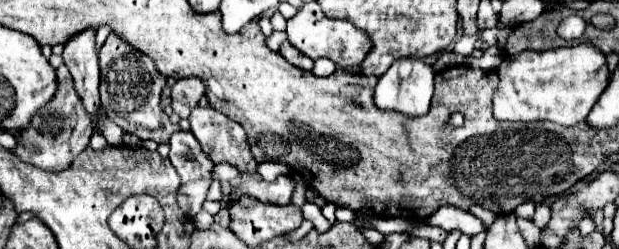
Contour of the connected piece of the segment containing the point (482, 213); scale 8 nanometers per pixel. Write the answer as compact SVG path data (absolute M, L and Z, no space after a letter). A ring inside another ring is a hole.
M474 205L474 207L470 209L470 213L476 215L478 219L482 219L482 223L484 223L486 229L490 229L490 225L498 219L498 215L494 215L490 209L484 209L484 207L480 207L480 205Z

